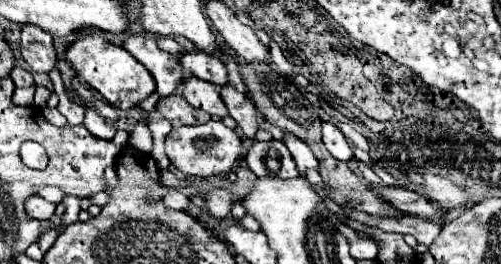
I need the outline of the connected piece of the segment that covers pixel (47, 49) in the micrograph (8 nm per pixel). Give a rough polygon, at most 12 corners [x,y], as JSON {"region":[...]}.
{"region":[[23,25],[19,51],[35,73],[57,69],[51,35]]}

